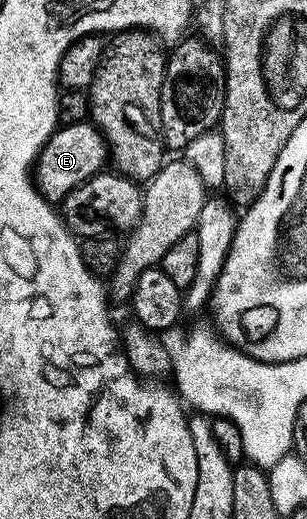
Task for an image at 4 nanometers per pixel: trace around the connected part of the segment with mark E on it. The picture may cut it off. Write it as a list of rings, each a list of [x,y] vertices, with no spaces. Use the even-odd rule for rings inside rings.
[[[84,121],[77,124],[62,124],[52,133],[47,144],[41,149],[39,158],[35,160],[35,186],[47,198],[48,203],[59,205],[66,195],[77,189],[77,185],[89,181],[89,177],[100,174],[108,163],[107,142],[94,123]]]

